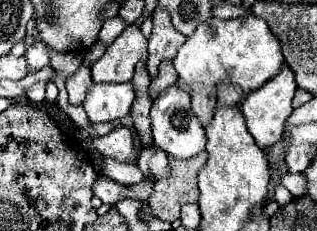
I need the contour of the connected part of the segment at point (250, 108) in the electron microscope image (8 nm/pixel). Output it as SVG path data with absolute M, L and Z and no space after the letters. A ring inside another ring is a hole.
M285 66L281 68L281 74L277 74L277 78L271 78L265 86L261 86L261 90L257 92L251 92L243 102L241 102L241 112L245 116L245 122L247 122L247 128L251 132L251 136L255 138L257 146L263 150L263 152L269 152L271 146L275 146L281 138L283 138L283 130L285 130L285 122L287 118L291 116L293 112L293 94L297 90L297 84L295 84L295 78L293 78L293 72Z

